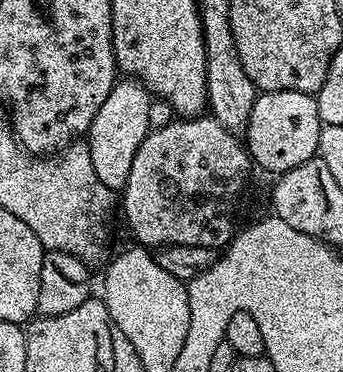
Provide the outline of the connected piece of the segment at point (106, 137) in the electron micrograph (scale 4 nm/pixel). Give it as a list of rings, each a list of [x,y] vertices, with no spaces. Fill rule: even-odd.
[[[119,79],[91,121],[86,135],[90,160],[93,161],[93,169],[98,175],[99,182],[113,192],[123,191],[130,176],[134,156],[137,155],[142,140],[151,133],[150,101],[152,101],[151,94],[136,79]]]

